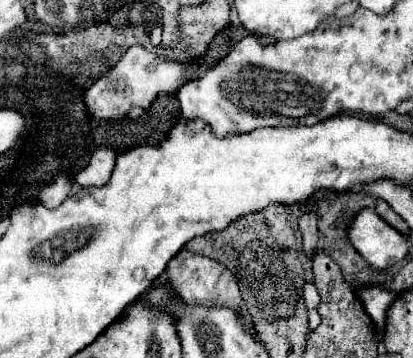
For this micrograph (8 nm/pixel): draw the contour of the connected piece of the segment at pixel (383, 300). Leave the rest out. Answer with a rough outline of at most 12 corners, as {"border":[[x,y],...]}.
{"border":[[383,288],[361,292],[365,312],[375,326],[385,326],[385,310],[395,300]]}

